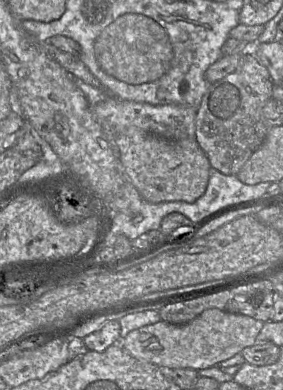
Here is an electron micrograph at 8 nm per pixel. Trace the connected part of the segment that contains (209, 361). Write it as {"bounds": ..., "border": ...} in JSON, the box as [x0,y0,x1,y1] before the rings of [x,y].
{"bounds":[119,308,264,371],"border":[[[210,308],[204,310],[199,316],[183,325],[175,325],[161,320],[157,323],[140,327],[131,331],[119,343],[134,358],[155,364],[164,370],[183,368],[199,371],[213,367],[217,363],[240,353],[244,348],[255,345],[257,335],[260,333],[263,324],[264,322],[246,315]]]}

